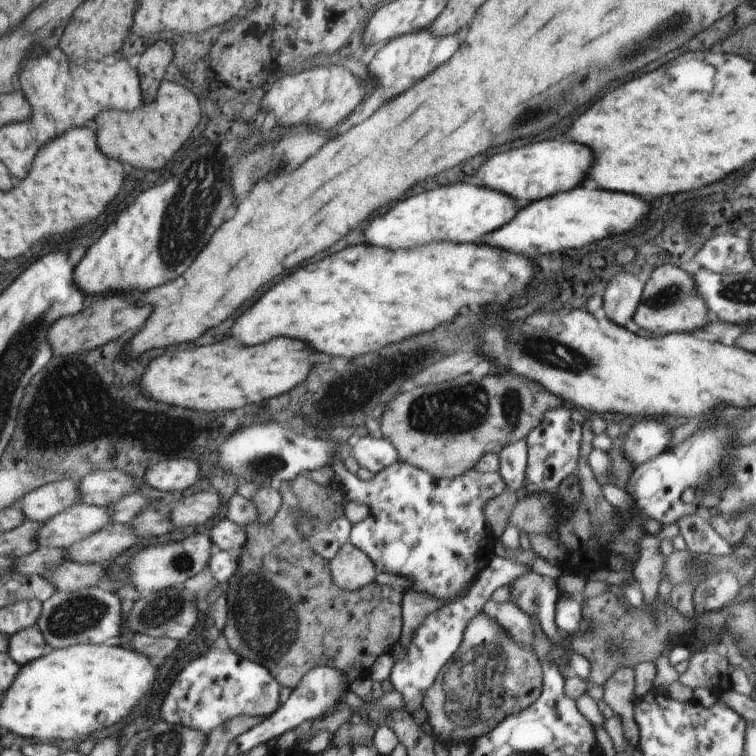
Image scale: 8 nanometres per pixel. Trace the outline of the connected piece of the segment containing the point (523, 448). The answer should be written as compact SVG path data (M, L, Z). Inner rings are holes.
M525 438L505 446L498 455L498 472L503 478L505 490L515 493L525 484L527 465L527 442Z

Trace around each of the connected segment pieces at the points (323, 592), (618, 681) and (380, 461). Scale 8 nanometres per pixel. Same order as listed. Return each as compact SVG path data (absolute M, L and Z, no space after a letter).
M307 474L300 475L290 482L283 482L278 489L281 491L283 503L280 510L270 519L262 524L262 522L250 523L245 529L247 534L247 544L242 548L242 553L238 553L239 567L236 572L231 576L230 586L228 586L228 622L226 622L226 630L224 636L228 640L229 648L232 648L237 655L242 658L251 660L252 662L264 665L276 677L276 680L282 687L288 686L293 690L296 685L306 676L313 668L318 665L328 665L334 667L336 670L345 674L347 683L352 683L358 677L367 677L370 674L371 666L376 662L376 659L384 652L389 653L392 651L394 644L398 642L400 634L402 634L402 597L405 593L402 588L392 588L390 585L378 584L372 582L364 585L357 591L345 591L339 589L331 578L331 570L329 568L330 561L322 558L312 548L311 544L303 538L299 531L299 517L315 517L320 521L326 521L329 518L342 517L345 514L345 494L342 493L340 487L336 482L328 488L324 488L312 481Z
M620 667L602 685L603 700L616 715L621 717L625 740L630 741L630 744L636 748L639 741L639 730L634 714L634 701L638 698L635 693L635 668Z
M366 435L352 445L355 461L370 472L376 474L383 468L399 460L397 449L384 437Z

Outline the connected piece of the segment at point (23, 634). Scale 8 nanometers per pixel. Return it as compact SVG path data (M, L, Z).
M37 627L21 630L9 637L7 655L21 667L40 659L48 652L48 644L43 632Z

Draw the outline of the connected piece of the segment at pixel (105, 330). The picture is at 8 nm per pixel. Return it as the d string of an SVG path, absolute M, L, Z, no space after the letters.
M94 295L90 306L87 304L72 318L68 317L56 322L50 330L52 334L48 334L52 338L45 341L50 342L52 352L56 356L64 356L64 354L74 354L74 352L78 354L78 352L88 352L88 350L100 348L100 346L120 338L126 332L134 332L134 330L142 328L142 324L150 316L152 308L150 306L134 306L130 300L132 300L130 296Z

